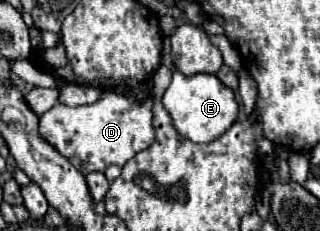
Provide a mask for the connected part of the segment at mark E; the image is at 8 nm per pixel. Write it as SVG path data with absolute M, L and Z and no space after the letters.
M174 71L172 83L166 89L162 103L166 107L166 111L172 115L174 119L174 127L188 139L192 139L194 143L210 143L214 139L218 139L224 131L228 131L234 121L238 119L238 101L236 101L236 93L222 85L222 81L218 81L216 75L210 73L198 73L194 77L184 77L182 73Z

